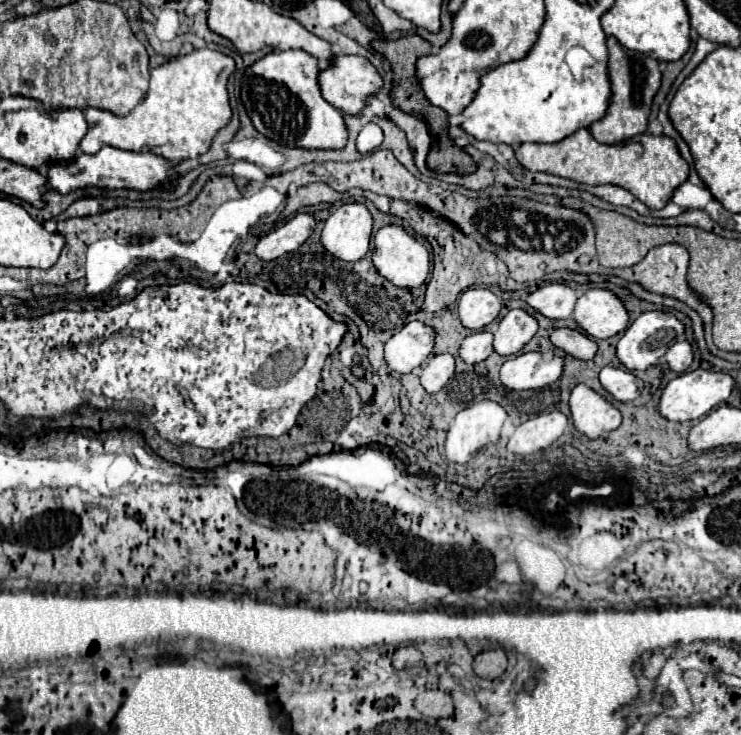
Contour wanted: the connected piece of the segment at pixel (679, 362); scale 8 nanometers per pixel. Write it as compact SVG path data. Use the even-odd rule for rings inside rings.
M681 341L681 343L675 343L667 353L665 353L665 359L667 367L675 373L685 373L689 369L689 365L693 363L693 349L689 345L689 341Z

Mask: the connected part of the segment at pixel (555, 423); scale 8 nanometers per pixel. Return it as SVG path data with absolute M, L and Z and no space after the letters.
M561 411L541 413L521 423L509 439L509 451L515 455L531 455L549 447L567 429L569 419Z

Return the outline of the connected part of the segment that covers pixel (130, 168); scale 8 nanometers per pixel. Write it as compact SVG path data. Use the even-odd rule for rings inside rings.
M103 145L95 155L81 153L79 157L73 157L69 165L49 165L47 169L47 187L59 193L69 193L71 189L79 187L107 187L107 189L137 189L147 191L155 185L167 183L171 177L171 169L167 167L167 161L153 153L135 153L135 151L123 151L115 149L111 145Z

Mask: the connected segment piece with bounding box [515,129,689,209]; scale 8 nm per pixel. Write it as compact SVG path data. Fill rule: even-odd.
M579 129L573 135L557 141L557 143L521 143L515 149L515 157L529 171L551 173L551 175L557 175L557 177L573 179L577 183L589 183L589 185L611 183L611 185L625 187L627 191L631 191L639 201L643 201L651 209L661 209L671 199L673 189L679 187L689 175L687 161L679 155L675 141L671 137L665 137L665 135L661 135L661 137L643 135L639 141L637 139L629 139L629 141L623 141L621 145L603 145L597 139L593 139L589 129Z

